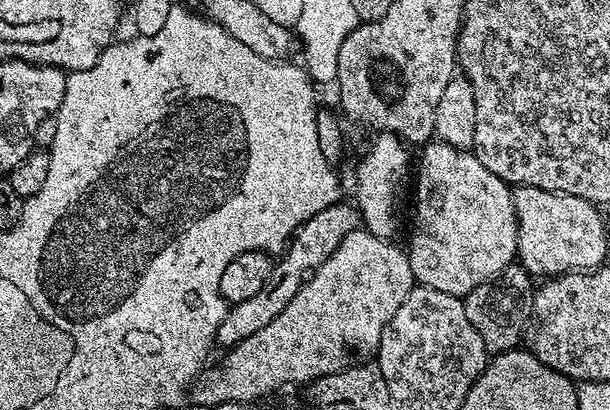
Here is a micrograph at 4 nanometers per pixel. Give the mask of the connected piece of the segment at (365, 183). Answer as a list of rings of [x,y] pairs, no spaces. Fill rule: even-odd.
[[[379,133],[374,136],[375,140],[367,147],[367,152],[359,159],[359,168],[355,171],[355,199],[354,202],[359,208],[362,226],[369,233],[373,233],[379,239],[394,240],[395,234],[399,231],[399,194],[403,191],[403,186],[408,186],[409,176],[412,174],[413,167],[407,164],[408,144],[398,139],[395,135]]]

